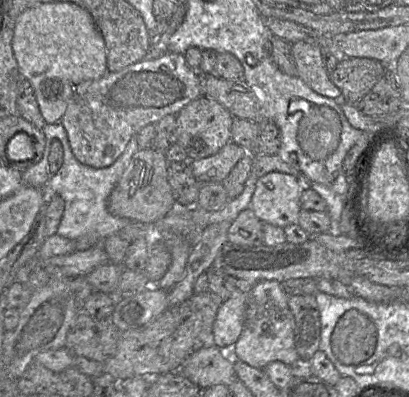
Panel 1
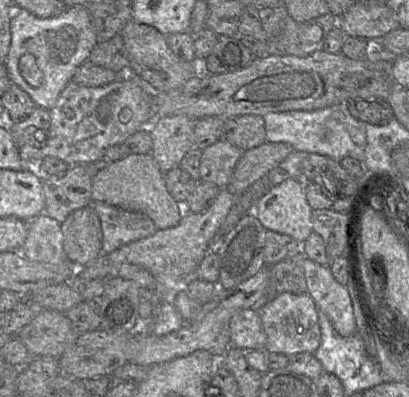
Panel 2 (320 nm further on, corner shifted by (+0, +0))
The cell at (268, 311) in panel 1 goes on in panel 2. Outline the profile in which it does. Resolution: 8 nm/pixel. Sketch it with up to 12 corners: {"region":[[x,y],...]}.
{"region":[[309,294],[259,310],[266,353],[314,353],[321,332]]}

